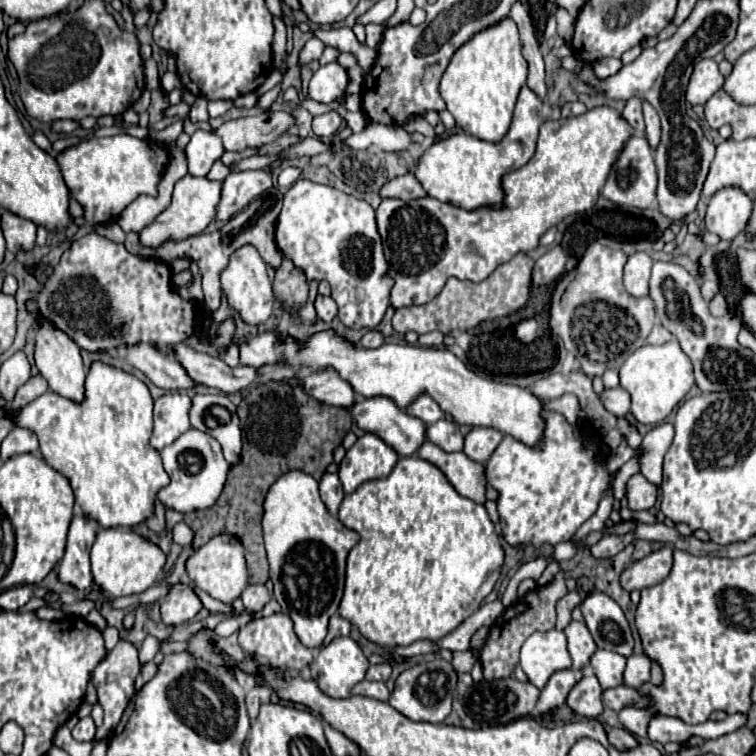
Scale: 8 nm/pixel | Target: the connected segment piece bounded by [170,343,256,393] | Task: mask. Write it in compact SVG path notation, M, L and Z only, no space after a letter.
M186 343L170 347L170 355L176 363L182 363L186 375L190 375L196 385L214 387L222 393L238 393L256 383L254 367L228 367L220 355L196 351Z

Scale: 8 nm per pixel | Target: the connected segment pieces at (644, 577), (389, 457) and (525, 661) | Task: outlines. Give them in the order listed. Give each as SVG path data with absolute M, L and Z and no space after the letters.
M662 547L650 555L646 555L640 561L634 561L626 571L620 575L620 583L624 591L634 591L634 589L646 589L656 583L660 583L672 569L672 549Z
M374 433L358 437L358 441L346 451L340 463L338 475L346 493L354 493L362 483L372 479L384 479L390 475L398 461L398 455Z
M550 629L532 633L522 645L520 667L524 669L528 681L538 689L546 685L546 681L554 671L572 667L564 631Z

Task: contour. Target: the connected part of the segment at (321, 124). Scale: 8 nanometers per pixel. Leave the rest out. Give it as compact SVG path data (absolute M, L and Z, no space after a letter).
M330 111L330 113L314 117L312 131L314 131L316 137L326 139L326 137L332 137L332 133L338 129L338 125L340 125L340 115L334 113L334 111Z

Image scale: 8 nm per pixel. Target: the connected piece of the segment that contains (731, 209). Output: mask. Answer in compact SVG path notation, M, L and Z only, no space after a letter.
M726 187L718 191L706 211L706 229L716 233L720 239L734 239L744 231L748 217L752 211L752 203L742 189Z

